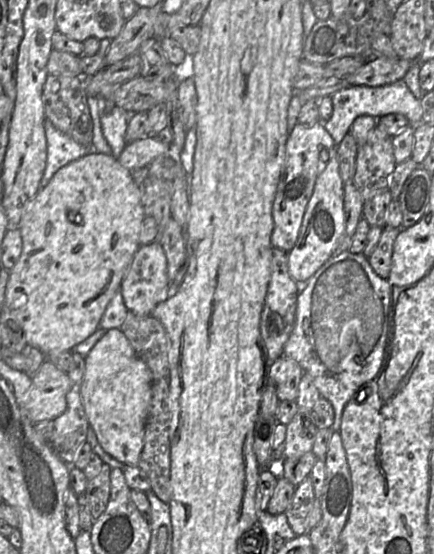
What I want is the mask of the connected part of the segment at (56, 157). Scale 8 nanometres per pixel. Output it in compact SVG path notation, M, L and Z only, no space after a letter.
M45 118L44 129L47 140L47 164L40 181L40 189L47 186L60 168L92 151L92 147L80 145L57 130L47 118Z

